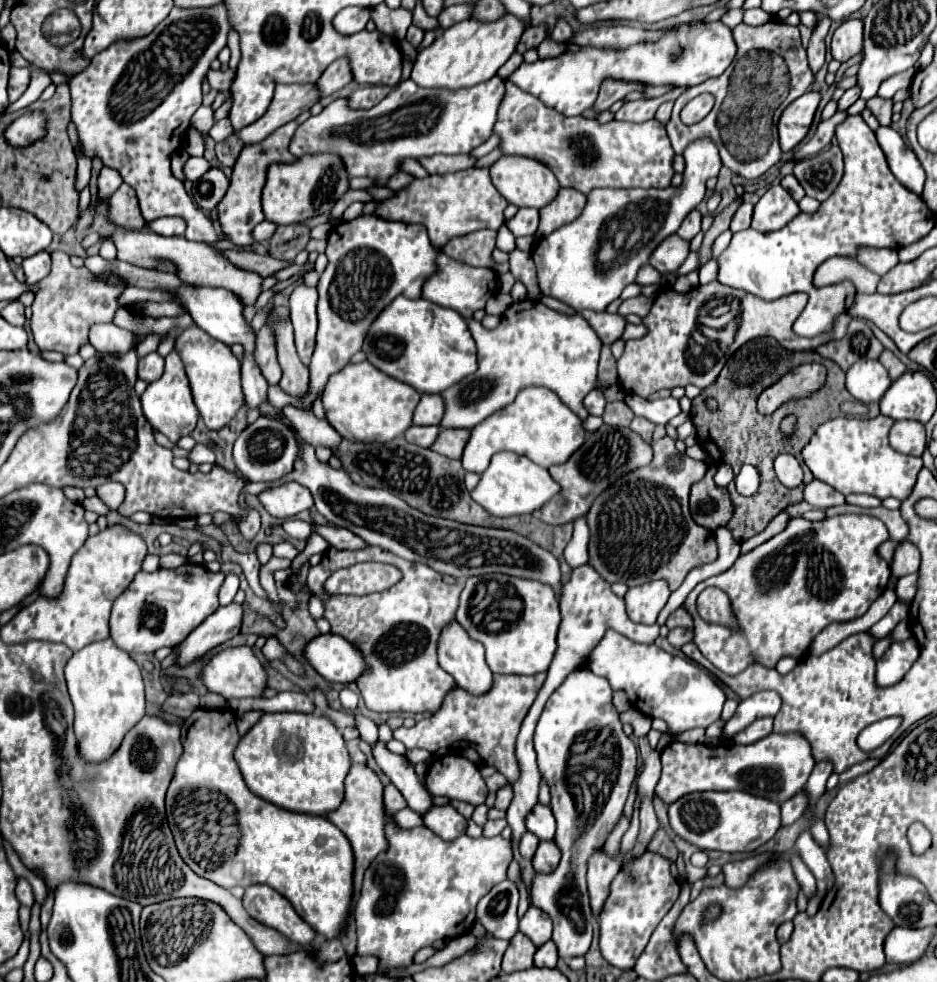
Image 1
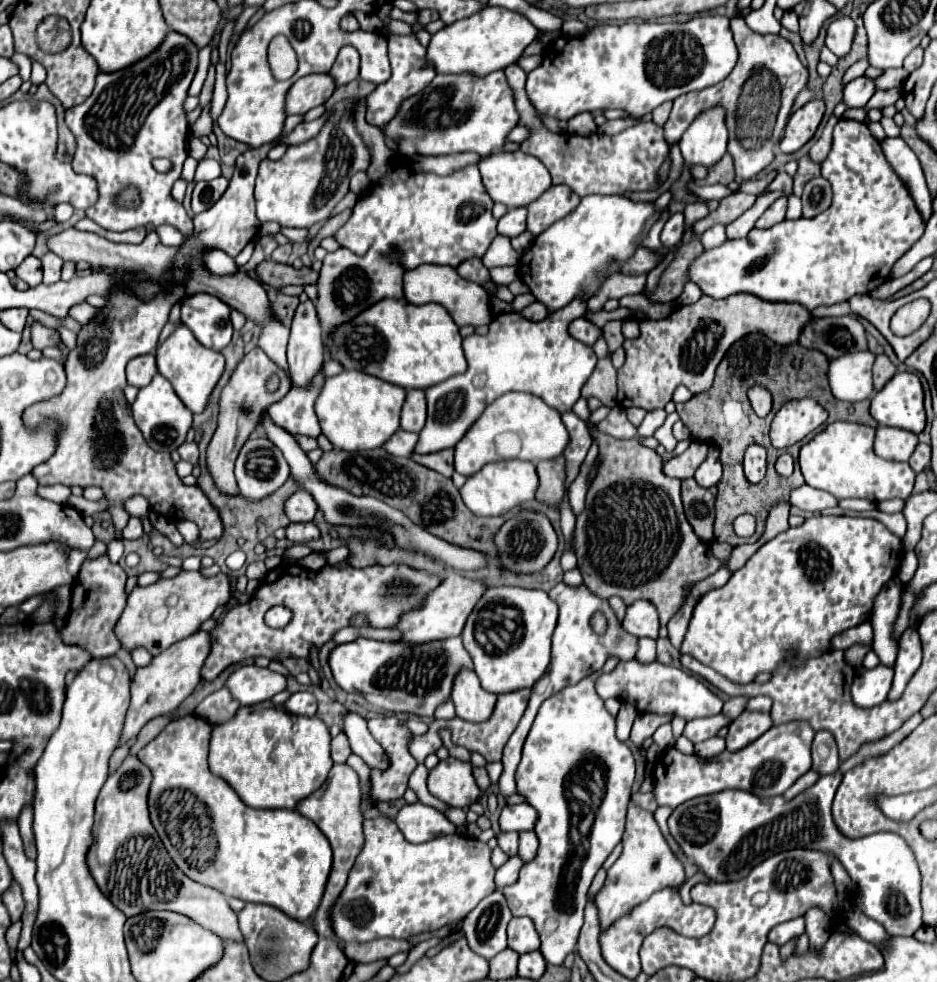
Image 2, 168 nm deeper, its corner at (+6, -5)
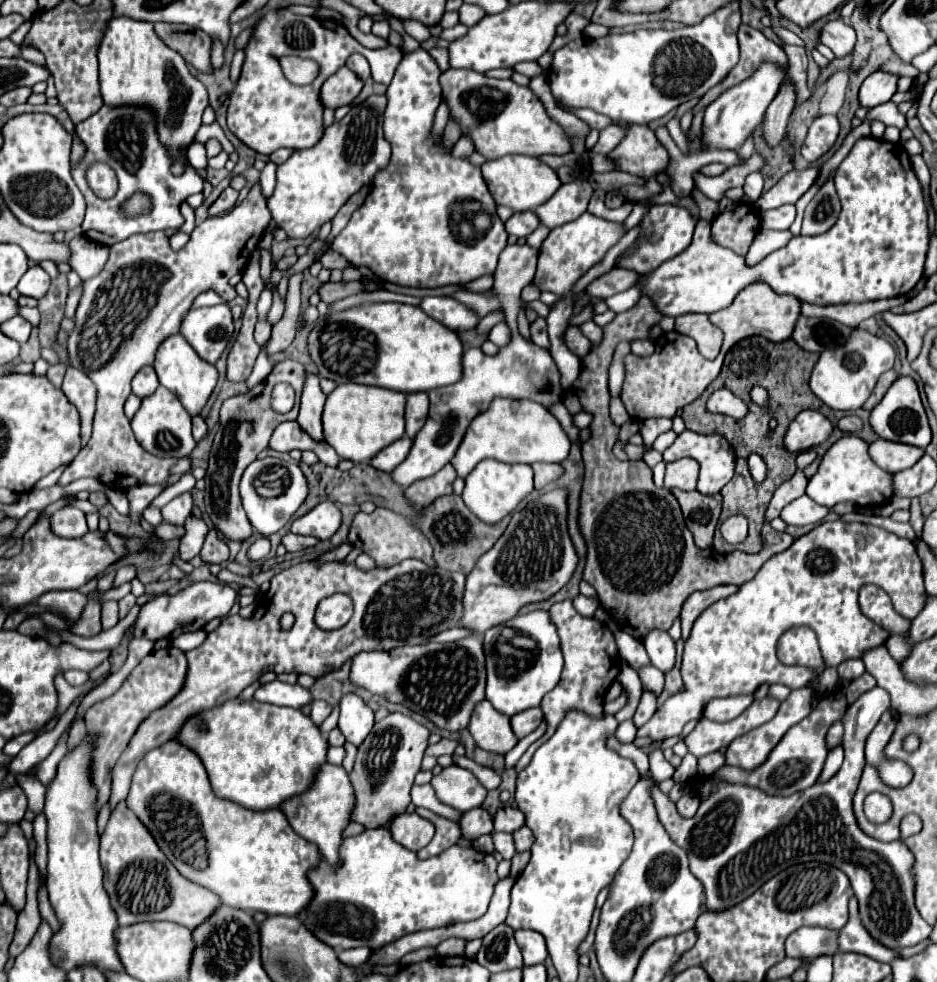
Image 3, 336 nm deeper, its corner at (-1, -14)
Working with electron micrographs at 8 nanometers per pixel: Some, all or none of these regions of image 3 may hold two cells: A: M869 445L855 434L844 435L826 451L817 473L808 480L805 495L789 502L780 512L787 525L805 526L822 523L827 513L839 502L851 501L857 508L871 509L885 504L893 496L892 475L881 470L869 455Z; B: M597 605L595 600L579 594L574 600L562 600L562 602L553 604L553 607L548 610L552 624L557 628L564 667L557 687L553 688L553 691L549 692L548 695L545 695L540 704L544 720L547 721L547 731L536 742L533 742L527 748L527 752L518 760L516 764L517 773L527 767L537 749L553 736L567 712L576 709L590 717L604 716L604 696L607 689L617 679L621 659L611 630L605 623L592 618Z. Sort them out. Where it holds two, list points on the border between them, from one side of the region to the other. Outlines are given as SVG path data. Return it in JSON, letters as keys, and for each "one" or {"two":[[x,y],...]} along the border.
{"A":{"two":[[805,495],[808,495],[819,504],[830,508]]},"B":{"two":[[572,600],[572,605],[582,615],[591,618]]}}

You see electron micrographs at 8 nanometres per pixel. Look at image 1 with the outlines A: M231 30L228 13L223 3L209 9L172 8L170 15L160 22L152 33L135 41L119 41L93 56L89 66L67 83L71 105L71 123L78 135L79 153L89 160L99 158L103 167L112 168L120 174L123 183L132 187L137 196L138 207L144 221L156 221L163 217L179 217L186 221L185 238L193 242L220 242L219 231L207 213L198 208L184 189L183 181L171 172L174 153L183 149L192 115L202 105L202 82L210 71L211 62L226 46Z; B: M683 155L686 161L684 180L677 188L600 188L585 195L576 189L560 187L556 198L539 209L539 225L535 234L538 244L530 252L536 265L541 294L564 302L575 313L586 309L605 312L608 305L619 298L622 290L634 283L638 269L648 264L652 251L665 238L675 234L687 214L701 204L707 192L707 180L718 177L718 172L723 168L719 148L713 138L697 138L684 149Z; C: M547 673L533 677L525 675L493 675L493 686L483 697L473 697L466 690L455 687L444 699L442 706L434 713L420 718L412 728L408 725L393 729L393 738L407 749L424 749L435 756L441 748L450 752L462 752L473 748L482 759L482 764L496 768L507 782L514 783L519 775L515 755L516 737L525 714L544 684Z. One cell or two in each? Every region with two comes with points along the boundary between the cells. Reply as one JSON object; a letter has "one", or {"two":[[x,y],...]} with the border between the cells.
{"A":"one","B":{"two":[[587,195],[583,208],[572,221],[538,239]]},"C":"one"}

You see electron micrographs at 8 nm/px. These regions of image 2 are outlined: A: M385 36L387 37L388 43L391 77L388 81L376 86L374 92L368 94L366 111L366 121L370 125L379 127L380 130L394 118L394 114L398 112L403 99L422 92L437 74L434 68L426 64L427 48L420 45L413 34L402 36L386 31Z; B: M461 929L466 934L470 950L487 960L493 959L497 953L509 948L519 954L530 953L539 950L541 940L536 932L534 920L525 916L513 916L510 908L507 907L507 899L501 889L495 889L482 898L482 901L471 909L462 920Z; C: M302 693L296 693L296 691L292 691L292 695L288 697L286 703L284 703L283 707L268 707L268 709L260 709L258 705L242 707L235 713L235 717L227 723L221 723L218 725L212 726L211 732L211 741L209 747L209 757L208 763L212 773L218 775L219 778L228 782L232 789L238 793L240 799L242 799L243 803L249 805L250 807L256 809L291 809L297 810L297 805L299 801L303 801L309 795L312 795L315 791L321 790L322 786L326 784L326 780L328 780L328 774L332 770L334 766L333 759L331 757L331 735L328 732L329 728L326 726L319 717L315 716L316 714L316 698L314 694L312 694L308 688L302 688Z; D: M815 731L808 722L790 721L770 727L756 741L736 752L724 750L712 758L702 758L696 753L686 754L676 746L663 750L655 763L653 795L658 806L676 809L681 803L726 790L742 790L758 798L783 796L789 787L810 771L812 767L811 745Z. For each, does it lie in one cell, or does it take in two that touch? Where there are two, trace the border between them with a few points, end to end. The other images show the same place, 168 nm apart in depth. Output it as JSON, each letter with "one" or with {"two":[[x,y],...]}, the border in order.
{"A":"one","B":{"two":[[512,915],[507,922],[506,928],[507,947]]},"C":{"two":[[281,707],[294,714],[314,716]]},"D":"one"}

